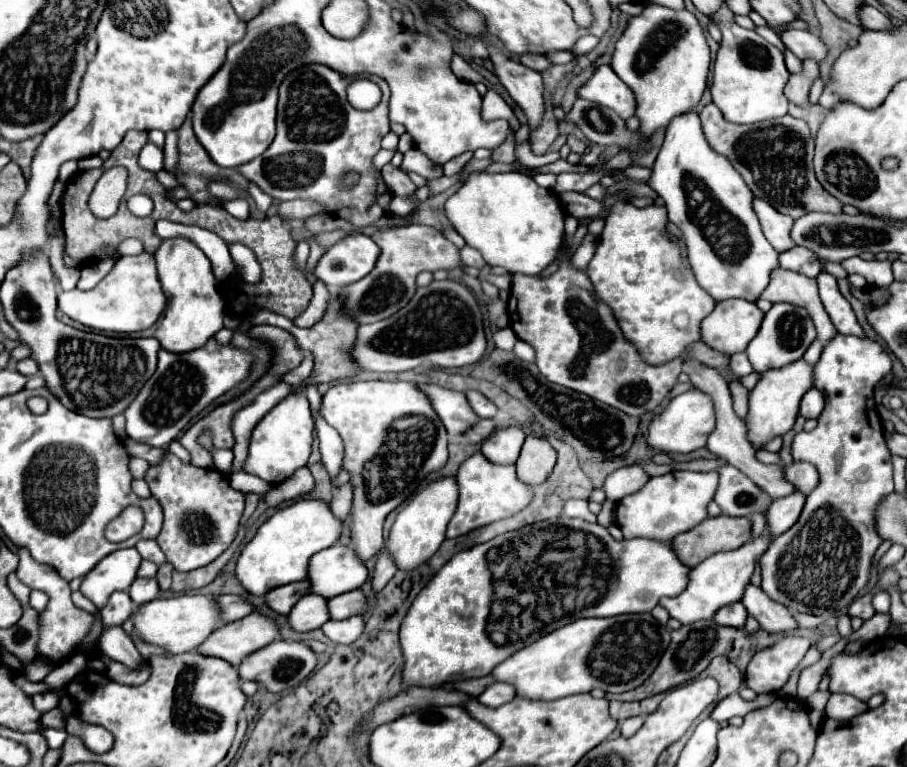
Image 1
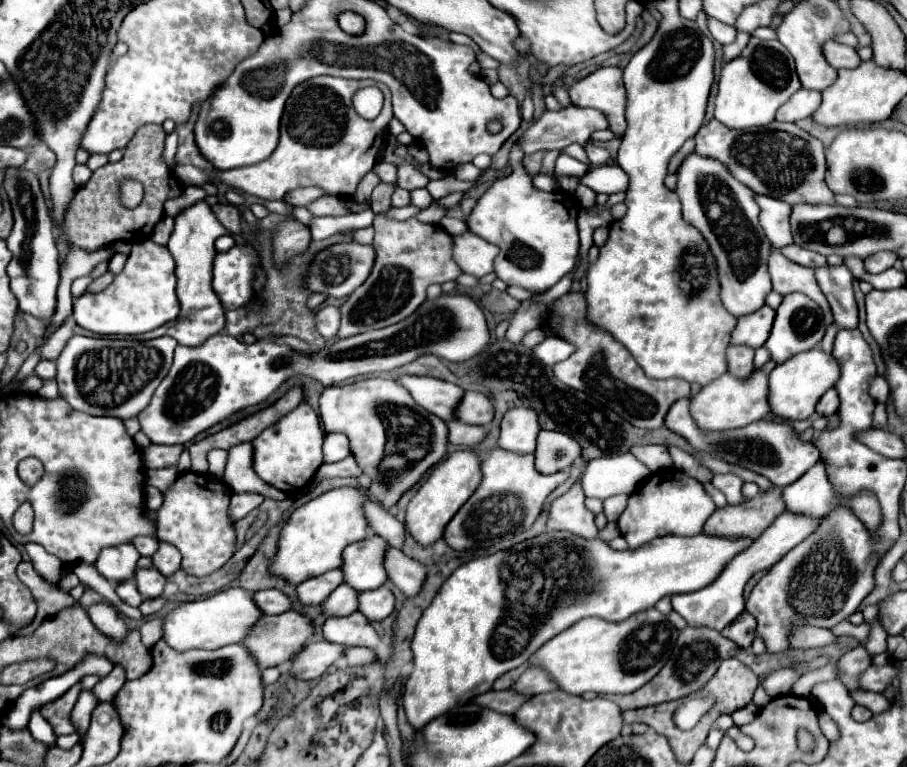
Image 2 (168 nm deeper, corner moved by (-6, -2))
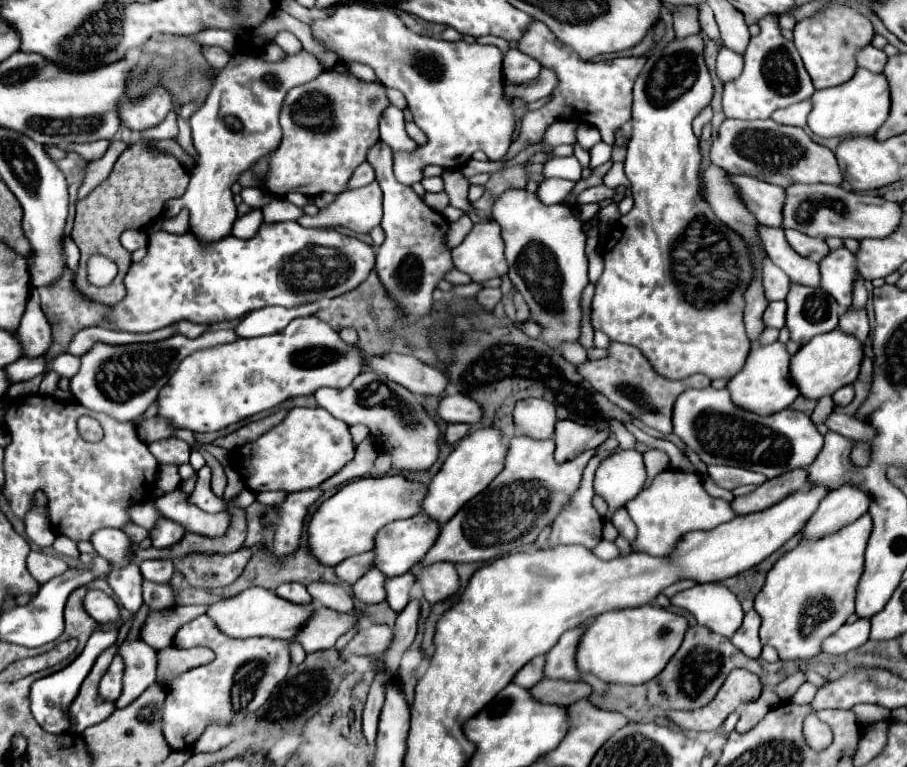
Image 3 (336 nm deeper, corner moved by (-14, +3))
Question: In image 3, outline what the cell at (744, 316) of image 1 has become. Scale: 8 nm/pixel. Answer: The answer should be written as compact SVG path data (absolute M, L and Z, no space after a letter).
M770 302L762 320L766 328L782 328L784 326L784 314L786 314L786 302Z

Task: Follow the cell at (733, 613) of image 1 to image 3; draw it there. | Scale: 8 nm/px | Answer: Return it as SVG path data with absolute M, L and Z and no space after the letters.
M750 610L750 612L746 612L740 630L736 630L736 634L730 640L736 648L740 648L750 658L758 658L760 650L762 650L758 630L760 630L760 616L756 614L756 610Z

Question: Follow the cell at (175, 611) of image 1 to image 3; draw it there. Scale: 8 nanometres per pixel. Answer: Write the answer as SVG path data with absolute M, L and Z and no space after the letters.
M248 588L232 598L224 598L212 606L208 606L208 616L216 622L216 628L220 632L232 636L232 638L252 638L252 636L268 636L268 638L280 638L290 640L300 632L300 626L308 622L312 616L314 604L292 604L288 600L278 598L274 592L264 588Z

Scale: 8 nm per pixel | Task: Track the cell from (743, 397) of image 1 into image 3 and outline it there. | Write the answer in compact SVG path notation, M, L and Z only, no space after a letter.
M712 386L682 392L674 404L672 424L674 434L682 438L690 450L696 450L702 462L740 466L760 472L766 478L808 468L824 446L824 436L804 412L786 408L770 416L758 416L732 406L728 390L714 390Z

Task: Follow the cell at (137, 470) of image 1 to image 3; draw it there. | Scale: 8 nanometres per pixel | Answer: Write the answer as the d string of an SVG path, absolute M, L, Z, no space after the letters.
M164 438L148 445L158 464L186 464L190 456L190 446L180 438Z

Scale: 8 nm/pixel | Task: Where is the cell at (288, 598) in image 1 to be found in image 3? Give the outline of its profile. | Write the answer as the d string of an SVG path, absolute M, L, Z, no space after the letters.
M364 552L340 562L340 566L334 566L334 572L338 580L354 584L360 576L364 576L372 568L372 562L374 562L374 552Z

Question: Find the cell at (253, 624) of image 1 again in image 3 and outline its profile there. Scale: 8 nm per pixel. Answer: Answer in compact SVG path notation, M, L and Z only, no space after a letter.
M316 608L310 622L306 622L300 630L300 636L290 638L290 642L302 644L302 648L308 652L328 650L334 646L338 636L342 636L348 628L356 624L356 618L362 616L358 610L356 614L340 614L330 608Z

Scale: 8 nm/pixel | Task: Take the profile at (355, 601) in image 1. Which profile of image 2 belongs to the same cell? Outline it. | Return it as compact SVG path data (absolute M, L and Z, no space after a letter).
M378 587L374 591L362 591L358 595L358 601L360 601L358 611L364 613L370 621L386 619L396 607L396 599L388 587Z

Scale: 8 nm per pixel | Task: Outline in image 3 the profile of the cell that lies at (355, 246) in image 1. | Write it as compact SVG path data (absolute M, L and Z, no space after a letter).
M262 222L258 232L250 240L238 240L234 236L226 236L218 242L200 244L196 238L186 234L168 234L168 232L150 232L146 256L140 262L134 262L124 278L126 296L116 302L116 306L108 306L108 324L126 332L152 332L164 326L170 326L178 320L192 322L220 322L234 320L242 314L264 306L300 306L306 302L318 302L336 298L354 290L362 284L374 268L376 254L374 248L356 238L344 236L334 230L318 230L318 228L302 228L296 222Z

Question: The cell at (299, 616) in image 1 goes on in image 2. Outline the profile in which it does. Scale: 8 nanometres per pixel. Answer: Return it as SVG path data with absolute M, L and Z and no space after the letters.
M342 583L324 601L324 615L348 615L358 609L358 591Z

